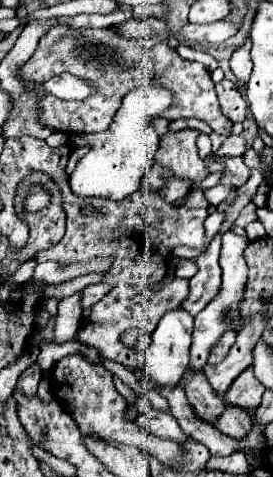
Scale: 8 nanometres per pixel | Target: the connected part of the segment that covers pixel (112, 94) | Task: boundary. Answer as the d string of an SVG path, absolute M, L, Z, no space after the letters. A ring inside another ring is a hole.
M58 26L48 32L38 42L36 52L32 54L30 62L26 62L20 68L20 76L34 80L34 82L44 82L56 74L70 72L74 76L92 80L98 86L98 92L94 96L88 96L86 100L60 100L52 94L48 94L42 100L42 116L46 126L52 126L60 132L102 132L110 126L116 110L120 108L120 102L128 90L138 86L140 78L148 78L152 74L158 74L160 82L164 86L172 86L172 92L176 94L176 102L162 114L168 120L178 120L178 118L200 118L208 122L208 126L222 136L230 134L232 120L222 114L214 82L210 80L210 72L198 64L180 58L176 50L172 50L166 42L160 42L158 38L140 38L140 40L124 40L116 38L112 34L112 28L84 28L84 30L72 30L68 26Z

